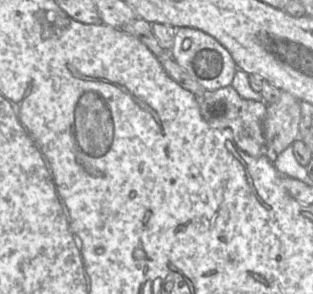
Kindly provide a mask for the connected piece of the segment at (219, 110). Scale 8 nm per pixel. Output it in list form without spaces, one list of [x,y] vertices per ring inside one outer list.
[[[231,85],[215,91],[202,91],[200,95],[195,96],[202,118],[211,127],[229,129],[236,146],[240,150],[250,156],[267,157],[274,163],[278,154],[268,146],[263,131],[263,122],[268,104],[264,101],[254,101],[242,98]]]

